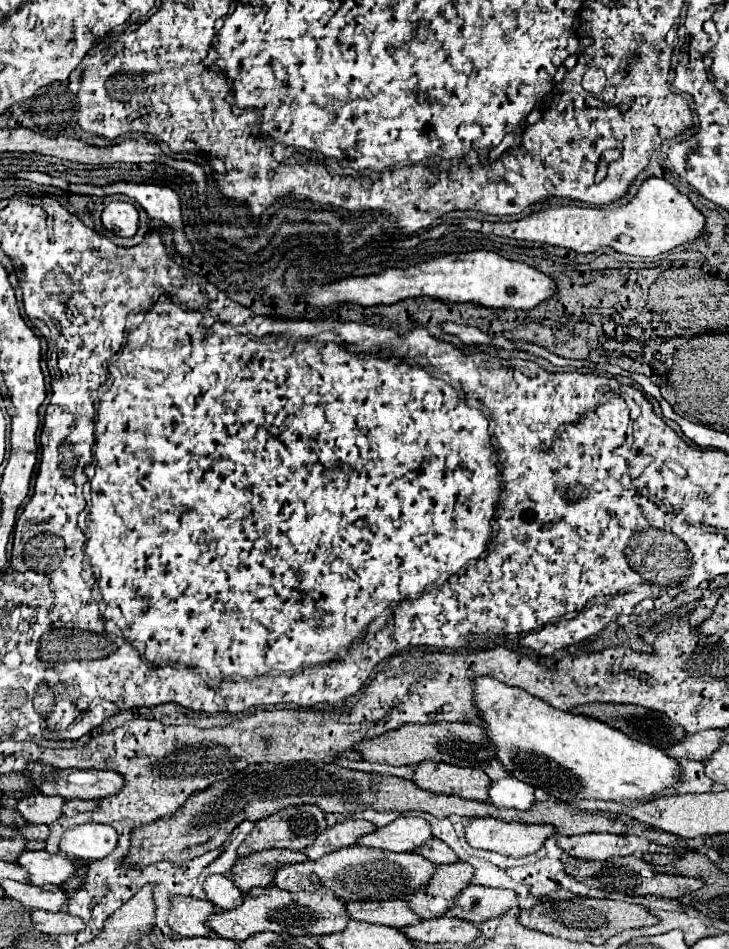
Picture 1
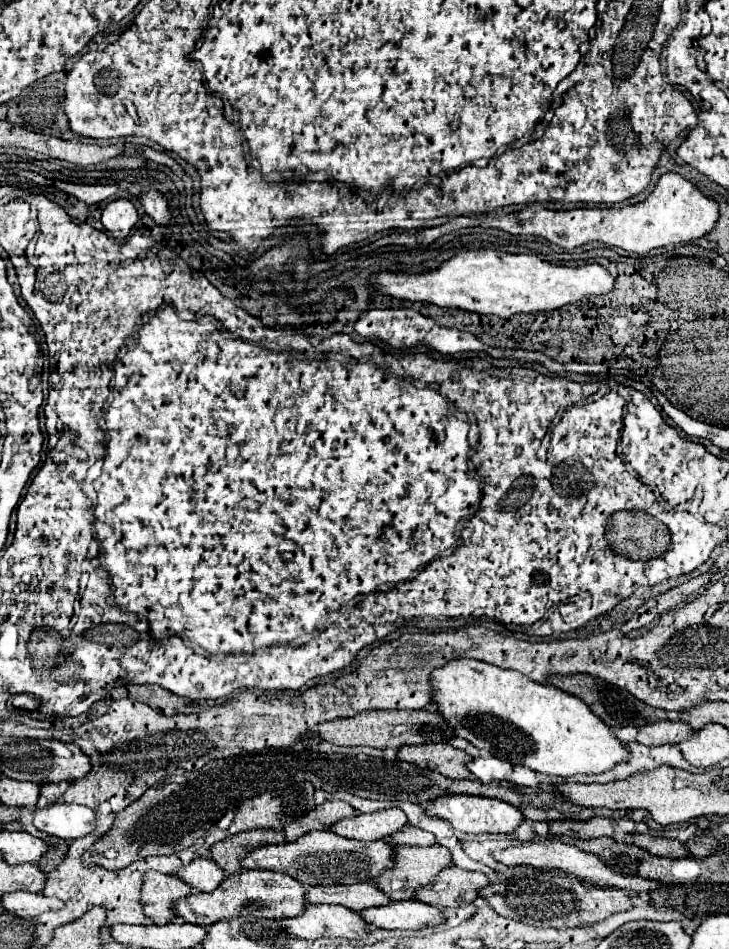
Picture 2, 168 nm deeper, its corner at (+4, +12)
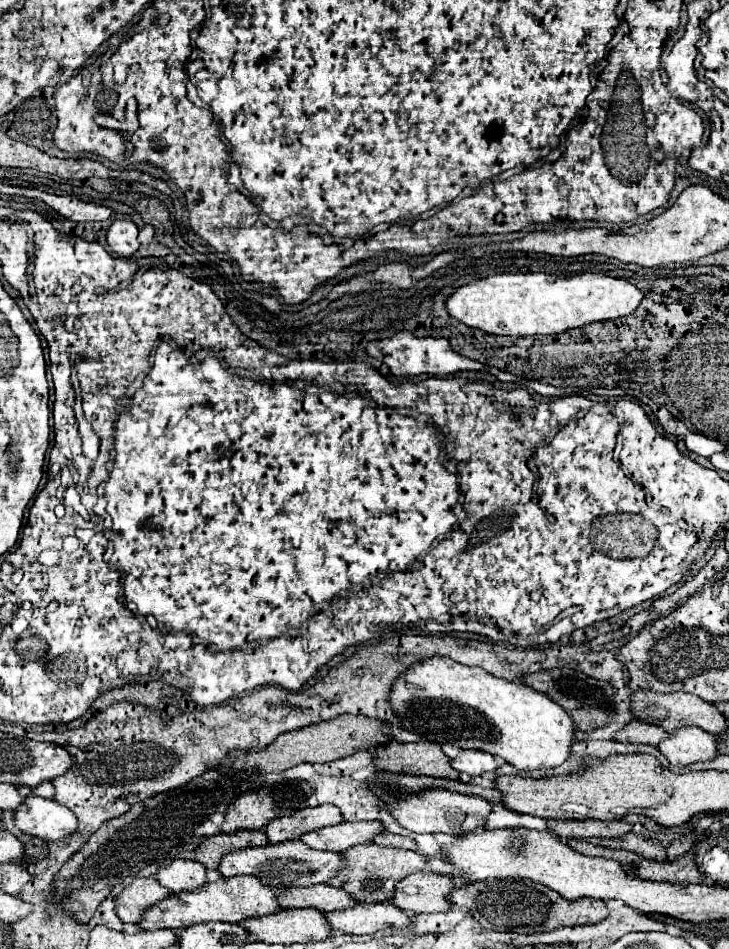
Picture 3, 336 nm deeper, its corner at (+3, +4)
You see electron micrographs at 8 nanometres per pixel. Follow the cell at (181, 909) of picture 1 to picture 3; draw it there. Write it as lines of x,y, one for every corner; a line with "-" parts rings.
155,877
133,879
117,897
115,897
115,911
123,923
139,925
147,907
171,897
171,891
163,889

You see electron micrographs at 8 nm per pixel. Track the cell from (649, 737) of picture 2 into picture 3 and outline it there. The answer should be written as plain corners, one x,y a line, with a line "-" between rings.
631,721
623,731
617,733
617,741
623,743
647,743
647,745
657,745
663,739
667,739
667,731
649,725
649,723
639,723
639,721

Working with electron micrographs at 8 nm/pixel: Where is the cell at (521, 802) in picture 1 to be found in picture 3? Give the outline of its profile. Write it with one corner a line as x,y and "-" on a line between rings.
459,751
457,757
453,757
451,765
459,773
467,773
471,777
479,777
483,773
497,771
499,767
497,759
485,751

